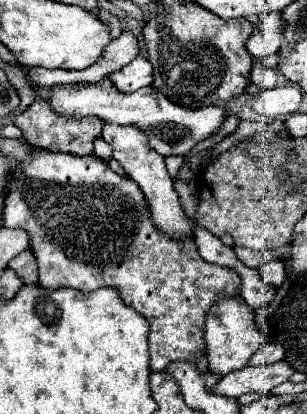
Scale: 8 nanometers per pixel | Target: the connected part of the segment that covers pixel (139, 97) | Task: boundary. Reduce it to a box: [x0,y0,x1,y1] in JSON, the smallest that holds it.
[47,76,229,156]

